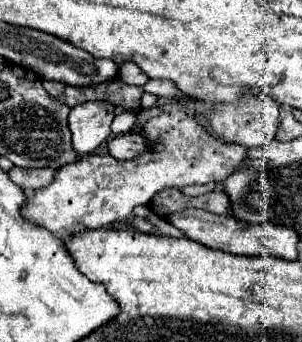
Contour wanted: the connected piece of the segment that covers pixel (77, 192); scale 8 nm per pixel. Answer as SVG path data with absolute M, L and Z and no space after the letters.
M165 112L157 118L151 118L143 126L143 136L153 144L153 150L145 152L145 156L139 156L135 160L115 160L109 154L87 154L79 158L75 164L67 164L57 170L53 184L47 188L41 188L35 192L33 198L29 198L27 206L23 208L23 214L27 220L31 220L37 226L43 226L55 234L61 230L77 232L77 226L85 228L103 228L109 224L117 224L119 220L127 218L131 210L137 204L149 204L149 200L165 186L183 188L191 184L209 184L209 182L223 182L227 180L235 170L239 170L247 160L247 148L239 144L227 144L223 140L215 140L211 134L203 130L203 126L195 120L191 112Z

